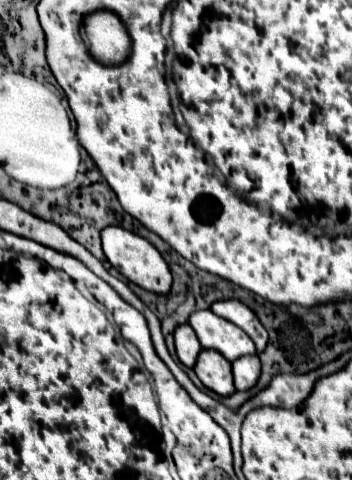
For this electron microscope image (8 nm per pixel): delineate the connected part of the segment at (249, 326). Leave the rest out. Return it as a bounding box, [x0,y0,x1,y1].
[210,300,268,354]

